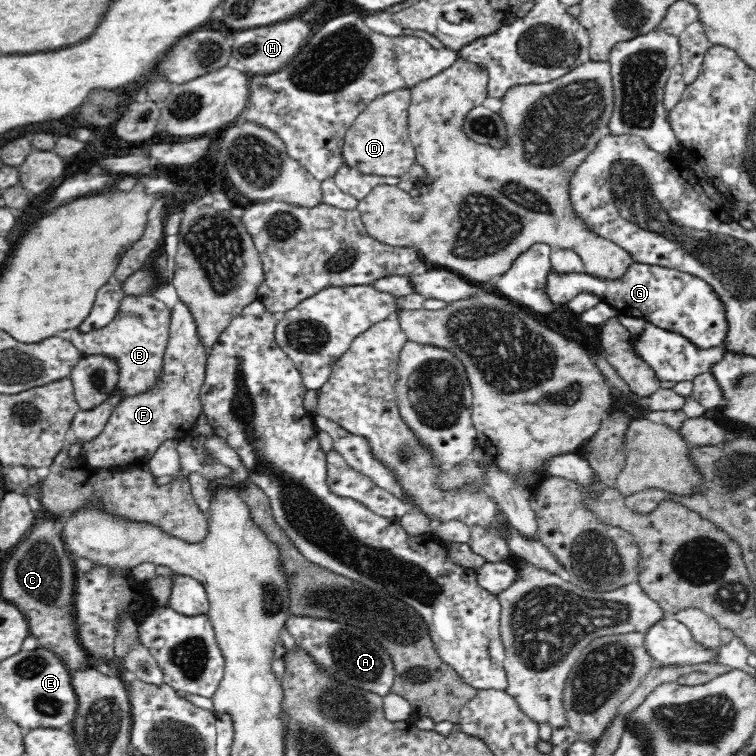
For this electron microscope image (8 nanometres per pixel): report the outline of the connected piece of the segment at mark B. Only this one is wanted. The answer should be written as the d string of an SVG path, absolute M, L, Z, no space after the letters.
M150 295L126 296L116 316L98 330L82 332L72 329L68 339L84 356L107 355L119 365L117 390L123 398L150 391L161 377L167 347L171 310L165 303Z

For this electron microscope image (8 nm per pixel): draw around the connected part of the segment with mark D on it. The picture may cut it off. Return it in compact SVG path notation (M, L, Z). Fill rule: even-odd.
M398 89L380 95L355 118L345 134L343 157L346 166L367 175L404 176L415 163L414 145L409 137L408 107L411 90Z

